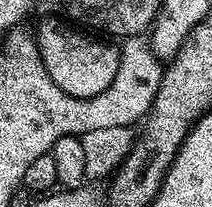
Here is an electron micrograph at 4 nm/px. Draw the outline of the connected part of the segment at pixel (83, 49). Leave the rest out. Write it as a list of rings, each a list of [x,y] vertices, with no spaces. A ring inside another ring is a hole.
[[[62,16],[59,17],[45,17],[38,27],[35,27],[37,48],[44,68],[47,69],[48,76],[55,81],[55,85],[69,96],[90,99],[113,83],[121,60],[120,48],[90,32],[83,32],[86,30],[74,26]]]

